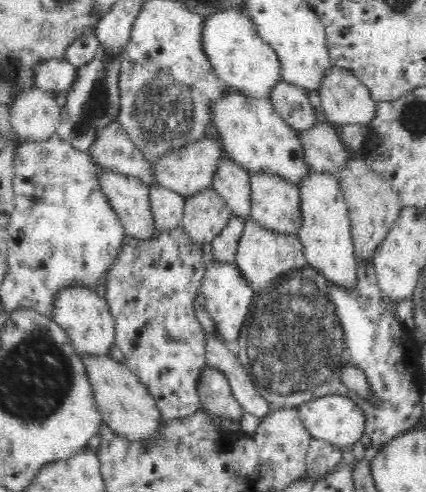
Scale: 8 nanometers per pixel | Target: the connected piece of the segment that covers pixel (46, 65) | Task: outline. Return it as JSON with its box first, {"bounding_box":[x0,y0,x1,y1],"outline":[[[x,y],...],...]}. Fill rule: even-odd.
{"bounding_box":[33,57,78,93],"outline":[[[62,57],[39,61],[33,70],[33,85],[56,93],[66,92],[76,81],[78,68]]]}

